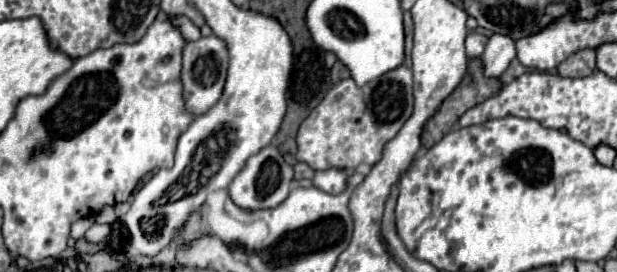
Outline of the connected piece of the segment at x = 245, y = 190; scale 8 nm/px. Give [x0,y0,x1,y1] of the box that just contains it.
[230,145,292,211]

